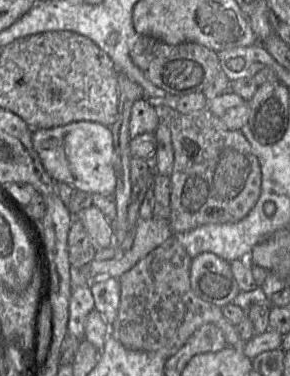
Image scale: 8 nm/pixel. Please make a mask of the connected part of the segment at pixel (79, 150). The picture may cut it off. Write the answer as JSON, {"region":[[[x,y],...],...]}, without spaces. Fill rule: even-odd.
{"region":[[[77,121],[64,126],[33,130],[32,142],[45,170],[57,183],[68,184],[89,194],[114,195],[116,187],[115,152],[113,137],[109,127],[93,121]]]}

